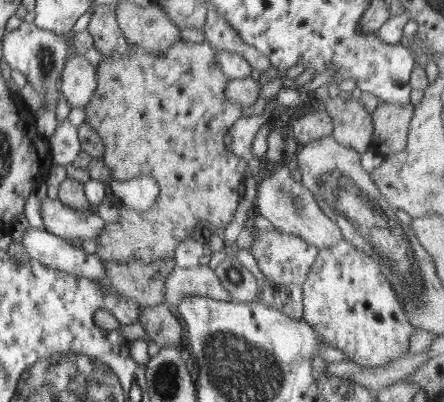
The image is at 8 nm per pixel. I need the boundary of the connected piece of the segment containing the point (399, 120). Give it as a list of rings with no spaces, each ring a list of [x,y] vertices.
[[[379,102],[372,113],[374,130],[370,150],[374,150],[381,157],[387,157],[405,149],[413,114],[413,103],[389,104]]]

